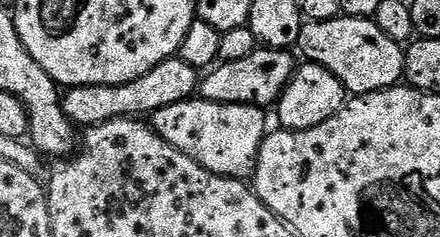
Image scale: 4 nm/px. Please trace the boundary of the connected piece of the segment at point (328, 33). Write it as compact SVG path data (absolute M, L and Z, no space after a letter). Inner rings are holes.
M339 16L330 21L306 20L301 26L301 34L296 48L301 49L306 62L322 65L331 75L338 77L350 94L374 93L380 89L392 89L404 78L405 51L398 42L393 41L383 31L379 31L377 22L368 17Z

